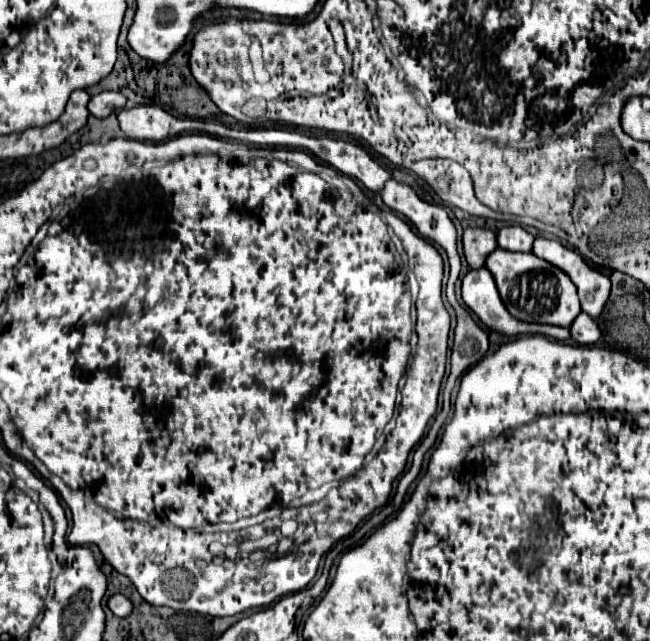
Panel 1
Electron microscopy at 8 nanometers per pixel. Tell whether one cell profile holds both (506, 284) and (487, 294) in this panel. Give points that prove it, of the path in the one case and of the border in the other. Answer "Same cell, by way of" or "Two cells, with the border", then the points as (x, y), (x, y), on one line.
Two cells, with the border (484, 267), (493, 275), (498, 293), (501, 295), (501, 300), (505, 308), (511, 313), (511, 316), (521, 320), (521, 322), (550, 324), (569, 328)

